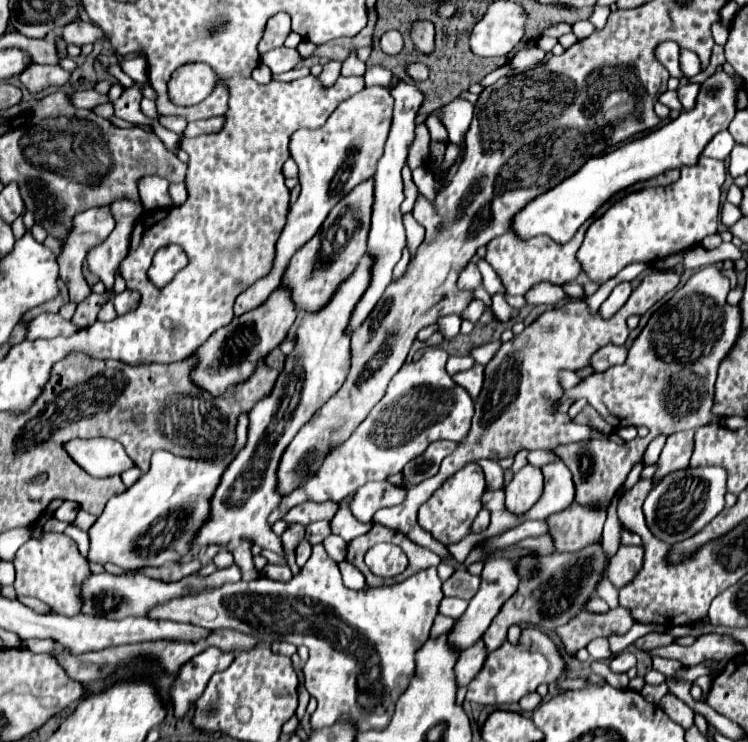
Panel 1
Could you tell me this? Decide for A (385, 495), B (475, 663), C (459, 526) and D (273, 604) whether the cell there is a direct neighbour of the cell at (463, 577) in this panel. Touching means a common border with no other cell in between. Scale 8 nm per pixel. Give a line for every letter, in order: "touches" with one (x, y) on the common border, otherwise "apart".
A: apart
B: apart
C: apart
D: touches (442, 591)

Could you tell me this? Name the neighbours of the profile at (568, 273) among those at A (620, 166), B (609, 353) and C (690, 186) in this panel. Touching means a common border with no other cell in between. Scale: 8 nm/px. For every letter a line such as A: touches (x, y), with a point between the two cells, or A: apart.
A: touches (544, 235)
B: apart
C: touches (577, 258)

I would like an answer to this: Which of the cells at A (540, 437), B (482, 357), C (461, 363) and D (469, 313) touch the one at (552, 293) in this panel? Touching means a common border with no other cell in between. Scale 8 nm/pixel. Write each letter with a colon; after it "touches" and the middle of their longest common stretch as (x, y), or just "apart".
A: touches (563, 302)
B: apart
C: apart
D: apart

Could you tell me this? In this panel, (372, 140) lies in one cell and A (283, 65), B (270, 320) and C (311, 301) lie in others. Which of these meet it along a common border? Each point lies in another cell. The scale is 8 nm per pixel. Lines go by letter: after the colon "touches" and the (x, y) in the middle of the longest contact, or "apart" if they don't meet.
A: apart
B: touches (260, 303)
C: touches (321, 225)

